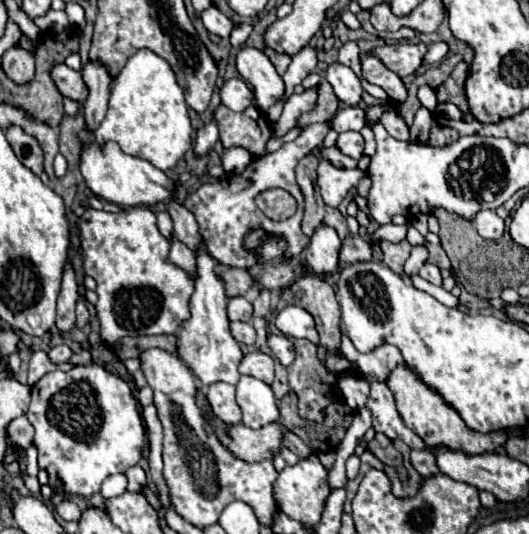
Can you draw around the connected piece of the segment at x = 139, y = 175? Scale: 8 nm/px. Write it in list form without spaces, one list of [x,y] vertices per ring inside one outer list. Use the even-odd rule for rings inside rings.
[[[107,142],[105,146],[99,146],[99,144],[85,146],[81,154],[81,174],[95,196],[125,208],[155,206],[157,202],[167,202],[175,194],[175,182],[163,170],[155,168],[151,162],[143,158],[121,152],[115,142]]]

